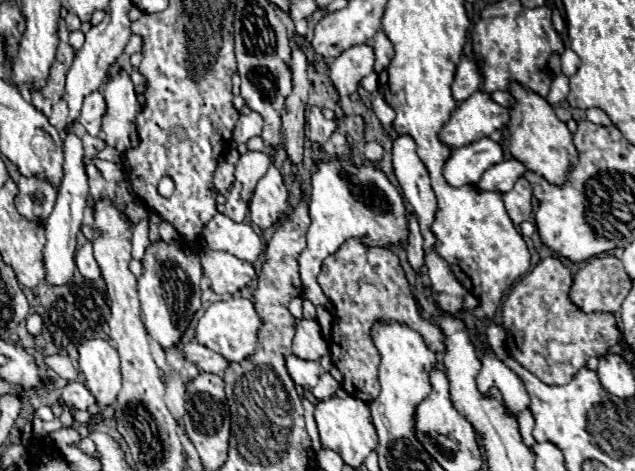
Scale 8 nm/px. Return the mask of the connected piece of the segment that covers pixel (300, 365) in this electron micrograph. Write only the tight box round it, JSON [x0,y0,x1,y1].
[286,354,332,388]

